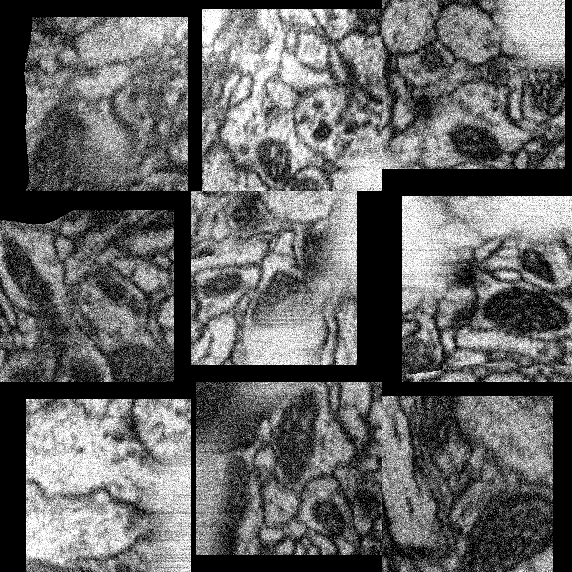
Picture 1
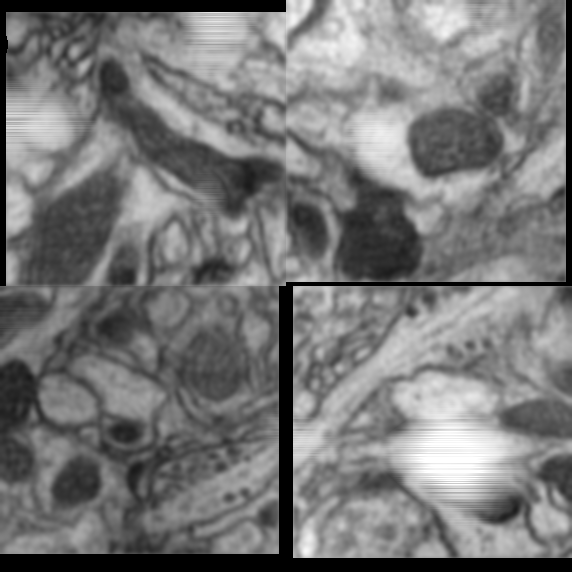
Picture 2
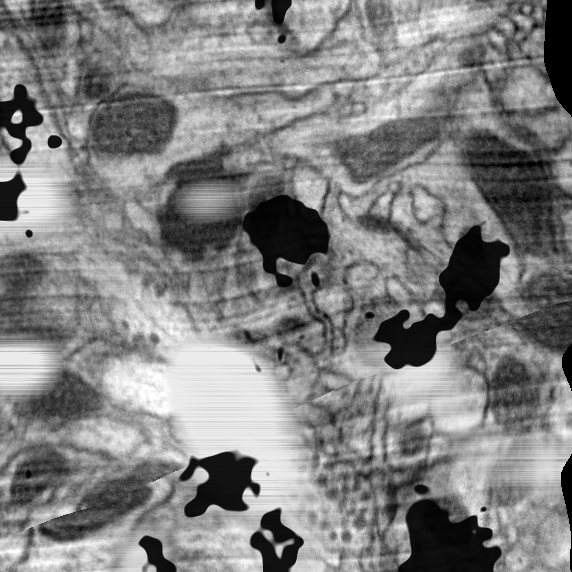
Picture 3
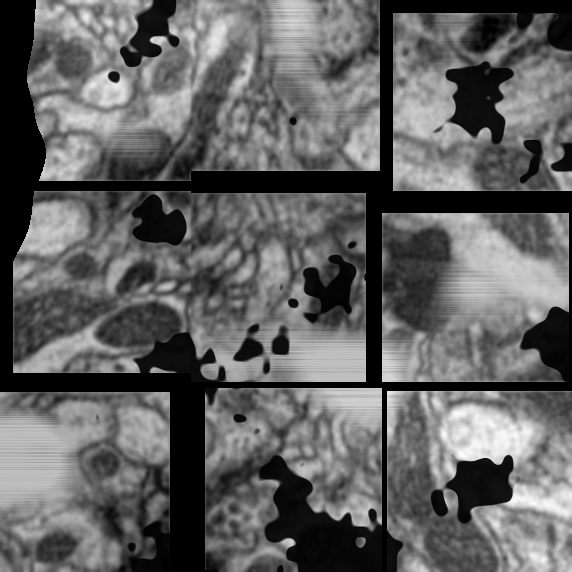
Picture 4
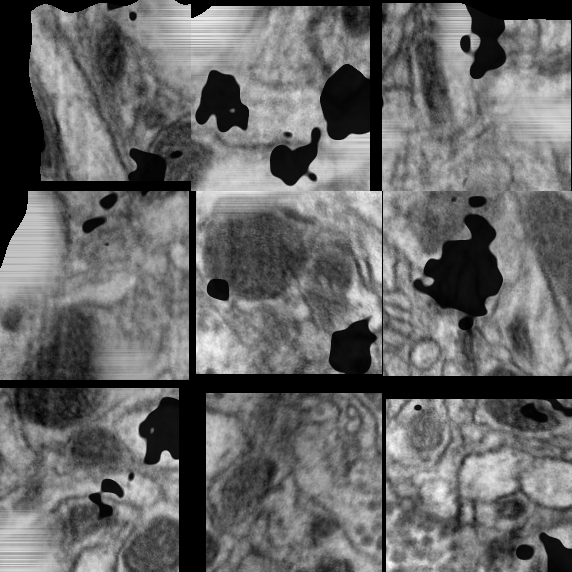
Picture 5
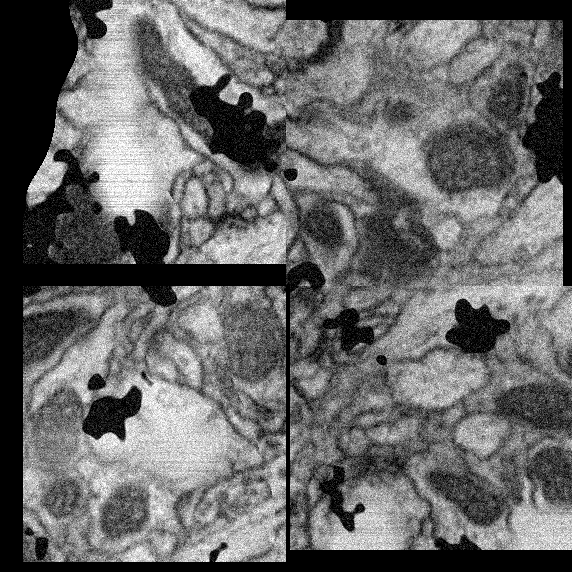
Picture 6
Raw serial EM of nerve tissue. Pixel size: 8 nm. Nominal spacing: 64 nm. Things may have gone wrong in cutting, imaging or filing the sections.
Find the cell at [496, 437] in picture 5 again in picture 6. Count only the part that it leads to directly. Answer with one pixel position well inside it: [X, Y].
[164, 366]

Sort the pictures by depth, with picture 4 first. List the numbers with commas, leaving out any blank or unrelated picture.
4, 1, 5, 3, 2, 6

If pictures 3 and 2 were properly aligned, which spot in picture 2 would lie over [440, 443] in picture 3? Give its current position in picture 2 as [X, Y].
[87, 431]

